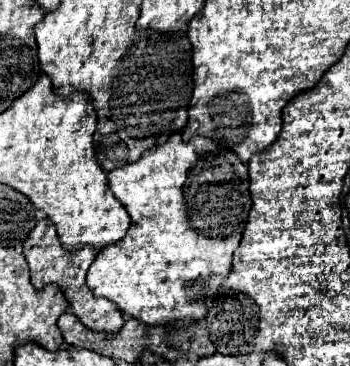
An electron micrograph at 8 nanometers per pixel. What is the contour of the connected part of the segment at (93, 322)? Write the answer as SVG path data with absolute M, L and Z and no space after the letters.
M39 220L37 226L33 228L33 232L27 236L25 246L23 246L23 254L27 258L29 270L31 270L31 284L41 290L45 284L55 284L61 288L61 292L65 294L65 298L69 300L73 314L77 314L77 318L89 328L89 330L101 330L101 332L119 332L121 326L125 324L123 314L119 312L119 308L109 302L109 300L97 300L87 284L85 284L85 274L87 268L91 266L91 262L95 260L95 252L93 248L81 248L77 252L67 252L61 248L61 242L57 238L55 226L49 220Z

